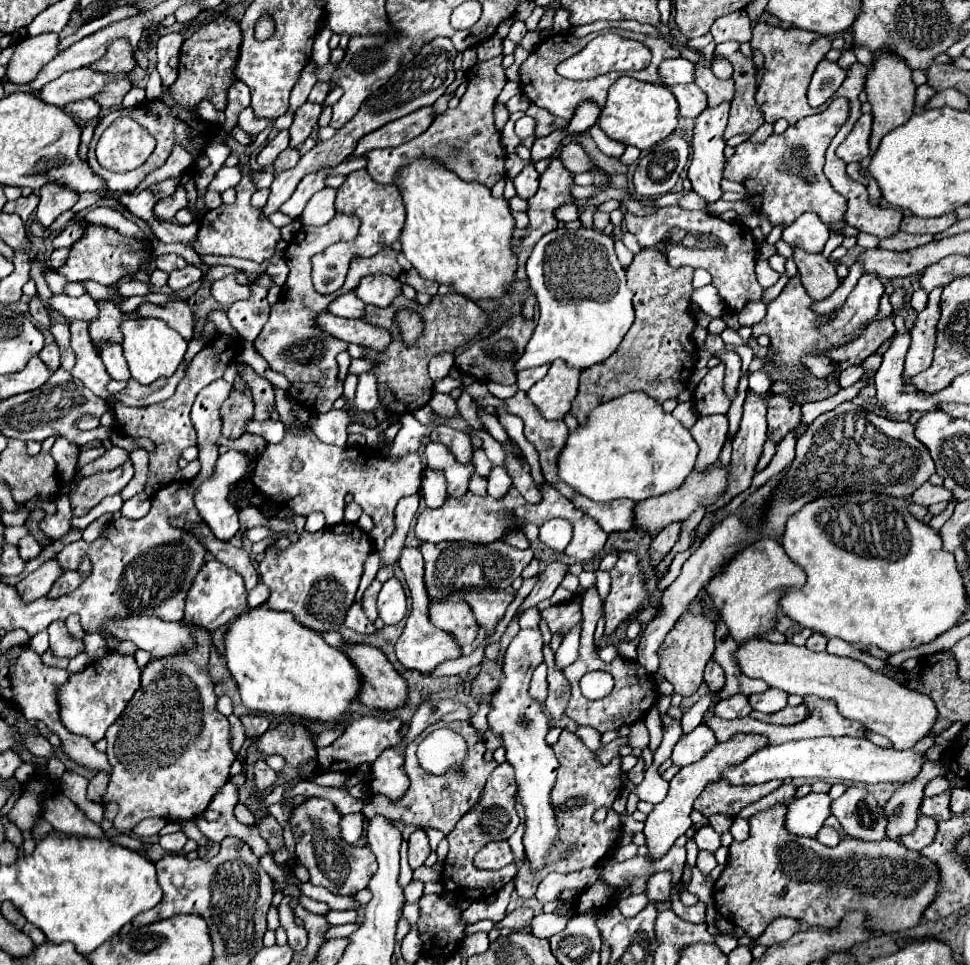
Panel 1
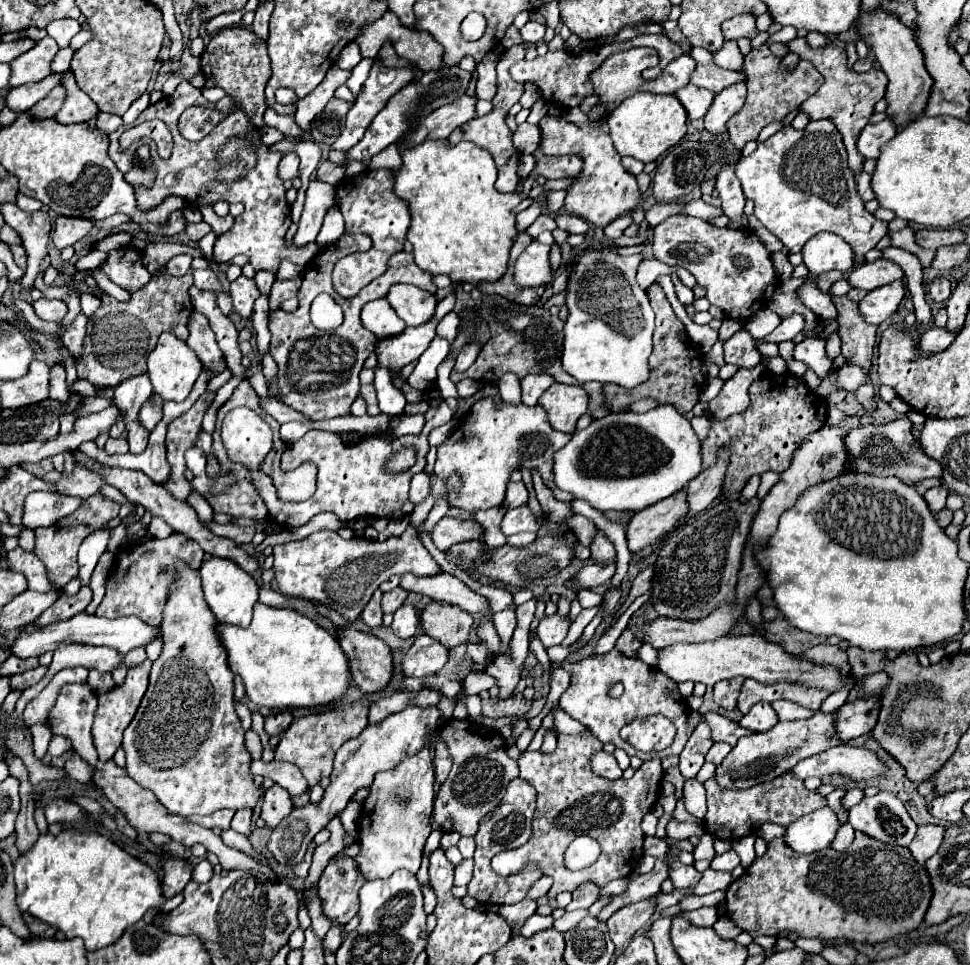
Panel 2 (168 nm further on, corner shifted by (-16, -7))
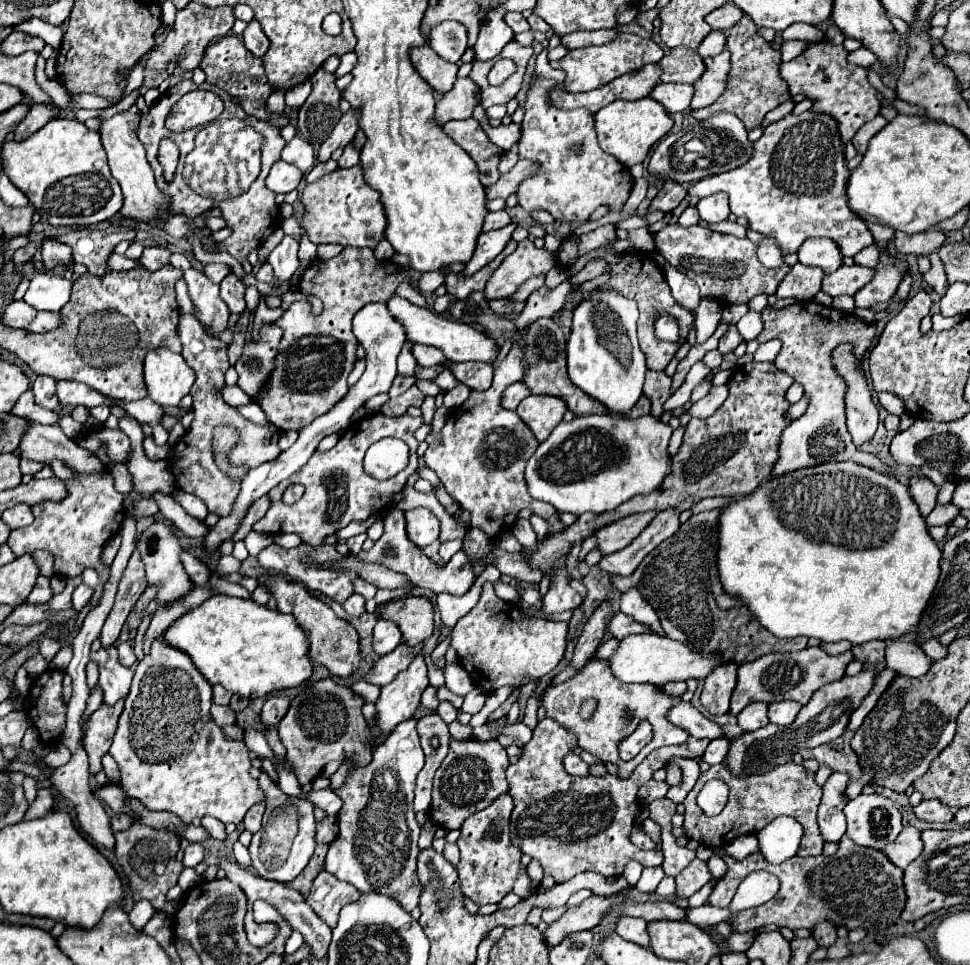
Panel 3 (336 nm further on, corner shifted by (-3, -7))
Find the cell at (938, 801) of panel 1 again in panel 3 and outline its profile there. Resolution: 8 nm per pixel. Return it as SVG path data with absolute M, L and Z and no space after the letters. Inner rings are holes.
M923 800L913 808L915 816L925 822L951 822L953 810L939 800Z

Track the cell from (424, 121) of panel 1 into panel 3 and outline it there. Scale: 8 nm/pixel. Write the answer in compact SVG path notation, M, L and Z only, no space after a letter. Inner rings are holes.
M457 78L455 86L445 92L435 104L435 124L443 126L449 120L465 120L473 114L479 100L477 84L471 78Z

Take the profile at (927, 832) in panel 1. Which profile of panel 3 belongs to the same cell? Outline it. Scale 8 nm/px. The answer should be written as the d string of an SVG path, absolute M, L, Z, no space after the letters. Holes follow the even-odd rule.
M911 826L903 828L897 840L883 848L883 852L891 856L891 862L895 862L895 866L899 868L905 868L909 862L913 862L921 854L921 850L923 850L921 832Z

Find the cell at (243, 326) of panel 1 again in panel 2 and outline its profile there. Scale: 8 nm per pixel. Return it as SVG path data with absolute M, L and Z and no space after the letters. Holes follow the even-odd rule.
M290 278L290 280L276 280L272 286L272 294L270 294L270 312L276 310L280 306L282 300L294 298L300 290L302 278Z

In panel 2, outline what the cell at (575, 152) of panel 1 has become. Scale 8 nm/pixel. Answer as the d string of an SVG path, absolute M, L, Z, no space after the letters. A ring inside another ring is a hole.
M538 156L536 168L532 170L532 178L572 178L580 174L582 170L582 160L578 156Z

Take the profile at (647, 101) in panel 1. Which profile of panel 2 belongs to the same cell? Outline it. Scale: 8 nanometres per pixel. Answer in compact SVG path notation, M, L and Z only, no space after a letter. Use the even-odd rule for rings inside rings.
M634 94L616 106L608 116L606 124L610 128L610 138L620 156L632 156L640 162L654 162L670 146L678 144L686 136L686 110L676 96L656 96L656 94Z

